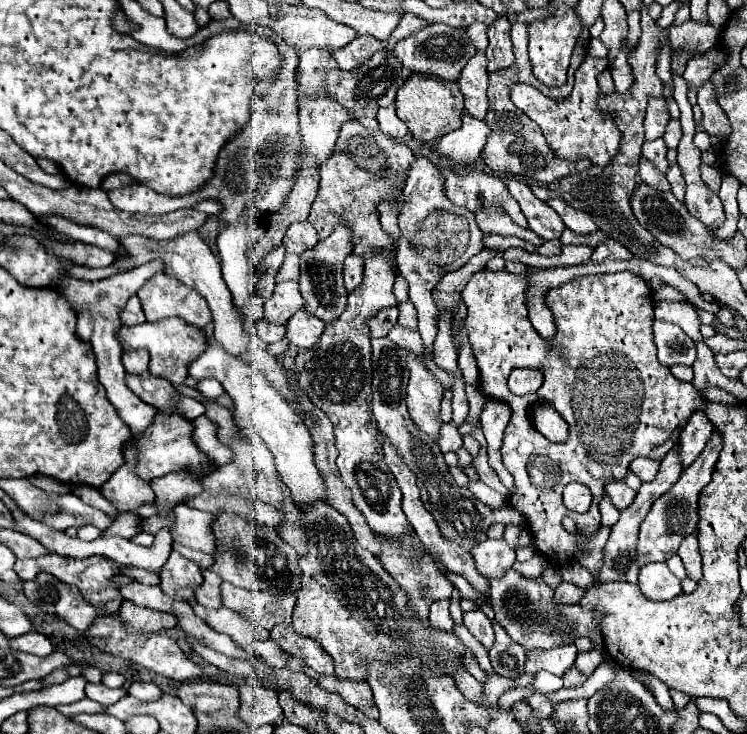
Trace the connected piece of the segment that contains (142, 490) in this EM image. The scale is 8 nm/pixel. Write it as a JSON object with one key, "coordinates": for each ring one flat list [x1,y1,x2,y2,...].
{"coordinates":[[130,445,126,449,126,463,110,477,110,481,106,481,104,487,100,487,102,497,108,499,118,511,132,511,154,501,152,487,134,475,136,461,136,447]]}

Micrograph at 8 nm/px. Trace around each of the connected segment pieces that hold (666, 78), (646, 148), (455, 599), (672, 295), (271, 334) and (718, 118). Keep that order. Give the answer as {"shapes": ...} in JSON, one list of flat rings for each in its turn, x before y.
{"shapes":[[[668,43,664,51,658,55,658,77,664,81,664,85,672,85,672,71,670,71,670,53,668,53]],[[656,139,656,141,644,141,644,145,642,145,642,155,644,157,648,157,660,171,668,171,668,161,666,161,666,143,662,141,662,139]],[[457,589,453,590,450,598,450,614,455,624,463,623,463,611,460,608,460,594]],[[662,287,654,293,654,299,658,301,688,301,682,293,678,293,674,287]],[[260,319,256,323,256,335,266,341,266,343,276,343,280,339,284,339,284,333,286,333,286,327,284,325,272,325,264,319]],[[706,81,700,89,698,89,698,105,704,113,702,117,702,125,706,127,706,133,710,135,718,135,722,139,730,137,730,121,726,117,726,113,722,113,716,97,714,97,714,85,710,85,710,81]]]}

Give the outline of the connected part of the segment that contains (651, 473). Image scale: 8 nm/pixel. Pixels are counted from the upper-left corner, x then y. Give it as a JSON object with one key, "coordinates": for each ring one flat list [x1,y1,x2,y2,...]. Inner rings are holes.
{"coordinates":[[638,457,638,459,634,459,634,461,630,463,630,471,632,471,634,475,638,475,642,483,654,481,654,477,656,477,656,473,658,473,658,467,660,467,660,463,658,463,658,461,652,461,652,459,648,459,648,457]]}

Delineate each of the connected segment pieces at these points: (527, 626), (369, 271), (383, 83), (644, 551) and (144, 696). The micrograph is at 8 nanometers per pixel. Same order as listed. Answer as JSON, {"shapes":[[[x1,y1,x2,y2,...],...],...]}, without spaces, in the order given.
{"shapes":[[[514,569,504,577,490,581,490,601,496,613,496,621,506,629,512,641,524,649,554,649,558,645,576,643,580,637,590,637,598,629,598,613,582,609,582,605,554,605,554,589,548,587,542,577,524,577]],[[370,255,364,259,364,279,348,295,346,311,332,323,326,325,312,361,306,363,304,373,298,373,298,387,310,397,310,401,322,409,334,425,336,447,340,451,336,465,344,485,354,495,354,505,364,513,368,525,390,539,402,539,410,529,406,515,402,513,402,493,390,473,382,443,370,413,370,329,366,327,368,317,374,317,384,307,396,307,398,299,392,293,394,267,384,255]],[[300,49,298,57,300,57,300,63,296,69,296,83,298,83,296,93,302,97,316,97,318,93,326,91,330,97,342,103,344,109,350,111,352,119,376,117,376,111,380,107,388,107,390,103,394,103,396,91,406,81,402,63,394,57,392,51,374,53,370,61,366,61,364,65,352,71,342,71,326,49]],[[714,429,710,441,706,443,704,451,696,457,696,461,692,465,688,465,682,471,680,479,662,497,658,497,654,501,650,513,646,515,646,519,640,525,640,537,638,537,638,547,636,547,638,567,644,567,646,563,652,563,652,561,666,561,668,557,672,557,678,551,680,543,696,531,696,527,698,527,698,495,700,495,702,487,706,487,710,483,714,465,720,457,720,449,722,449,722,437]],[[132,683,128,693,132,693,140,701,156,701,162,695,162,691,154,683]]]}

